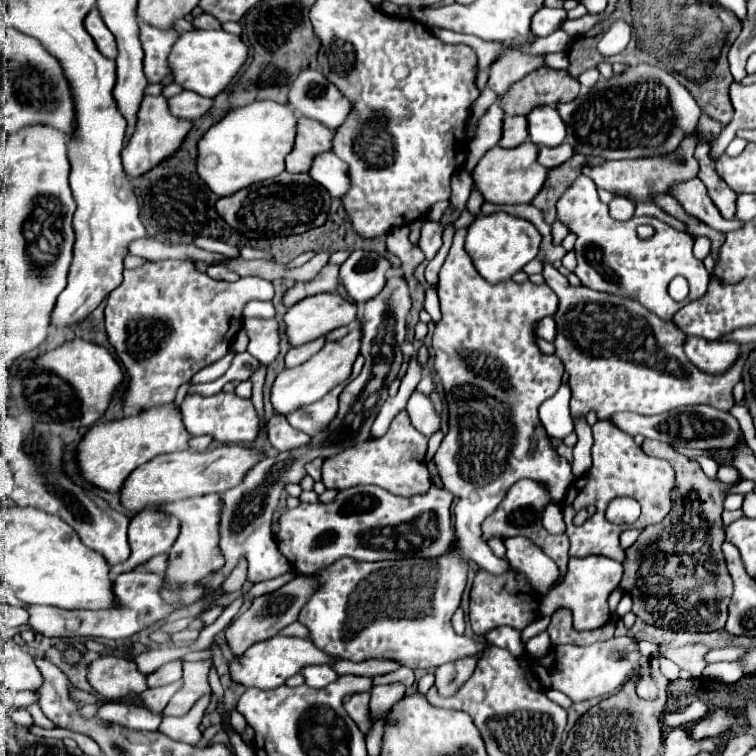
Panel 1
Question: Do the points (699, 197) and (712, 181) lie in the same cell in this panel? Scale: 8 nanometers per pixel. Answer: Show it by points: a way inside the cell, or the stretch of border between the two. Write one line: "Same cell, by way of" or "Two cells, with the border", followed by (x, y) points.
Two cells, with the border (698, 177), (705, 183), (706, 189), (710, 191), (710, 197), (714, 199), (715, 206), (717, 206), (721, 216), (727, 220), (735, 217)

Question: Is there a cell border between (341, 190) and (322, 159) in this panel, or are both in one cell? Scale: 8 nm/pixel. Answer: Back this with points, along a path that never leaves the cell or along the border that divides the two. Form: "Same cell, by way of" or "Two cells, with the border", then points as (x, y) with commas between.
Same cell, by way of (333, 175)

